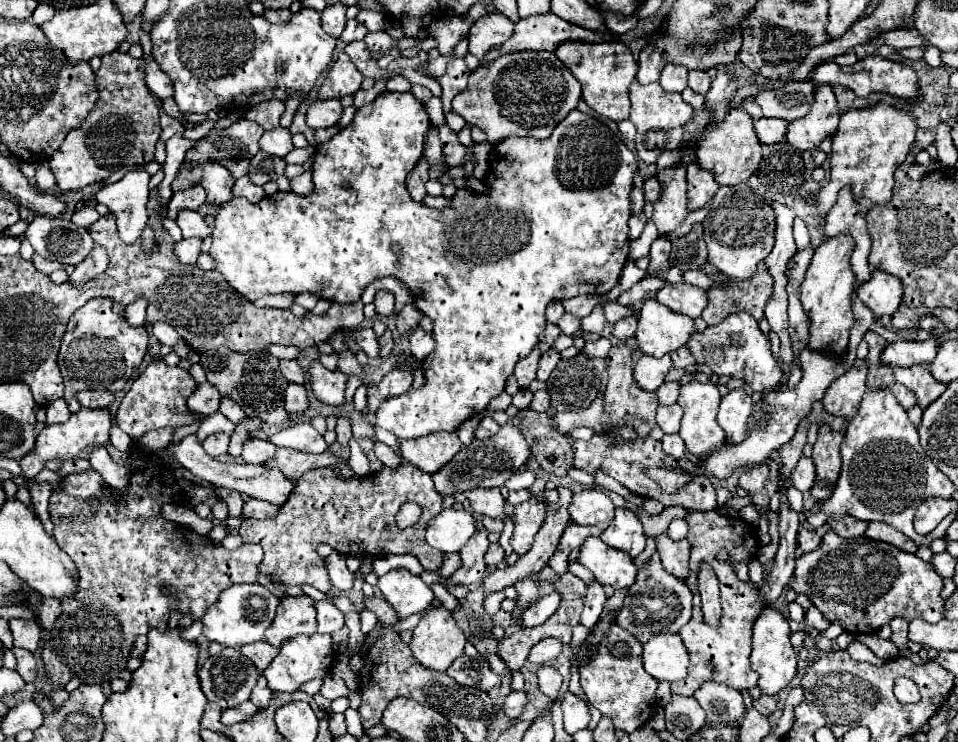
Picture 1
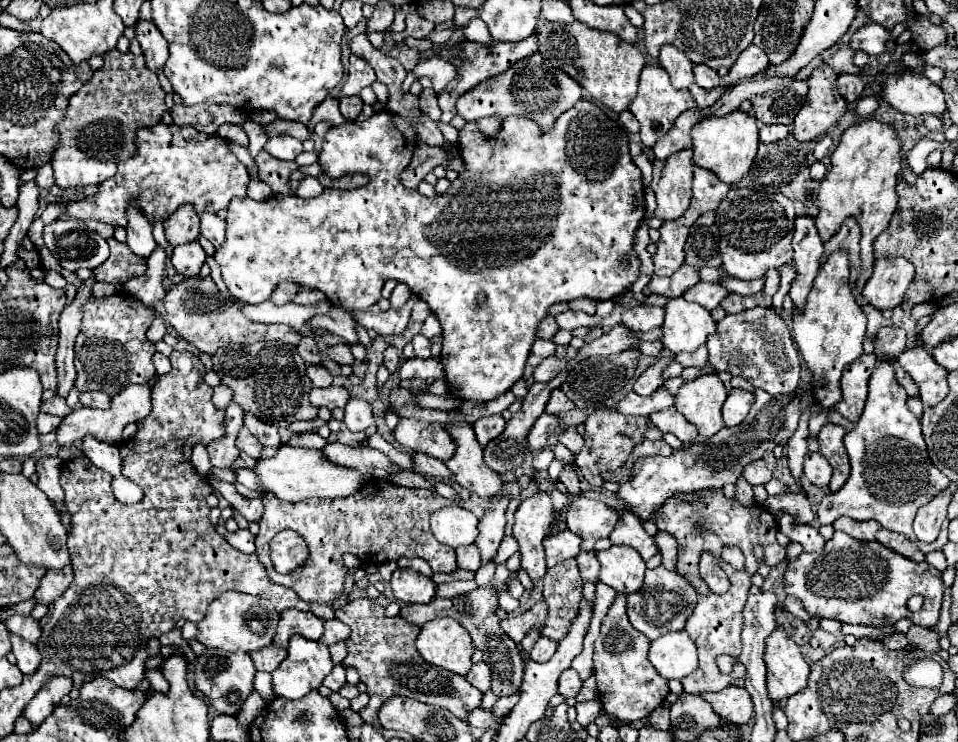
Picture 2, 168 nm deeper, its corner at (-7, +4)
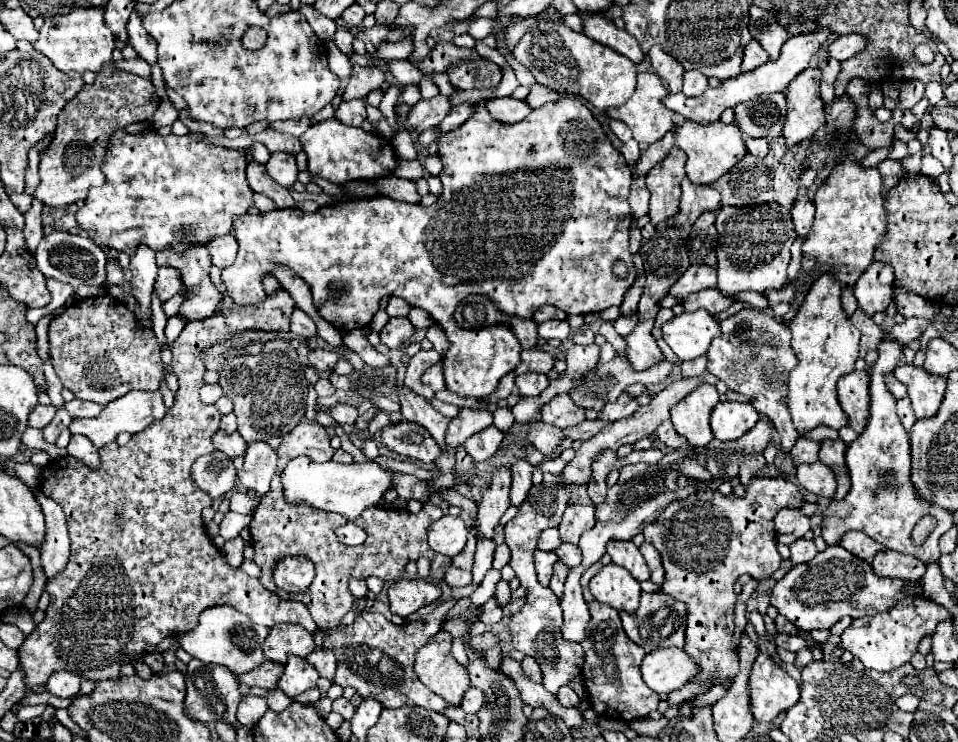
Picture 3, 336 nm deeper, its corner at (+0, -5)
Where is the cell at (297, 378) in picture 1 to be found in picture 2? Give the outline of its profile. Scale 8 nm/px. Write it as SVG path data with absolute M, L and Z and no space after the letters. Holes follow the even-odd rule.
M310 365L308 367L308 377L312 379L314 387L330 387L332 385L332 375L328 369L324 369L322 365Z

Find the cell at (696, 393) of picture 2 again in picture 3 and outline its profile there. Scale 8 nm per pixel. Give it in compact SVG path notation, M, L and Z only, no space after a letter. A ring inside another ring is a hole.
M699 384L687 398L671 408L671 422L677 434L685 436L691 446L707 446L715 436L709 428L709 416L719 402L711 384Z

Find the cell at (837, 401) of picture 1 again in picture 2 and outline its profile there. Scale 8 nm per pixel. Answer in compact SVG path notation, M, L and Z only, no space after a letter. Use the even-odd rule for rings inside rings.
M874 353L862 355L842 375L842 395L844 397L834 409L850 421L858 421L858 417L864 411L864 403L868 395L868 379L874 371L874 365L876 365Z

